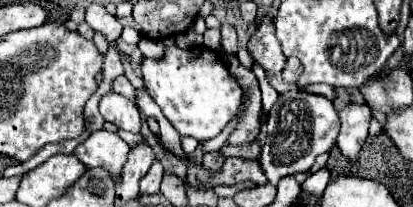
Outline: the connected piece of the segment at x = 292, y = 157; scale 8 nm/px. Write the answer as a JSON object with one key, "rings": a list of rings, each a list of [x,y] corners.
{"rings":[[[298,89],[286,91],[278,97],[270,109],[266,123],[266,143],[262,145],[260,165],[268,183],[278,185],[282,177],[294,173],[306,173],[320,153],[326,153],[336,143],[340,131],[340,119],[330,99],[322,95],[302,93]]]}

